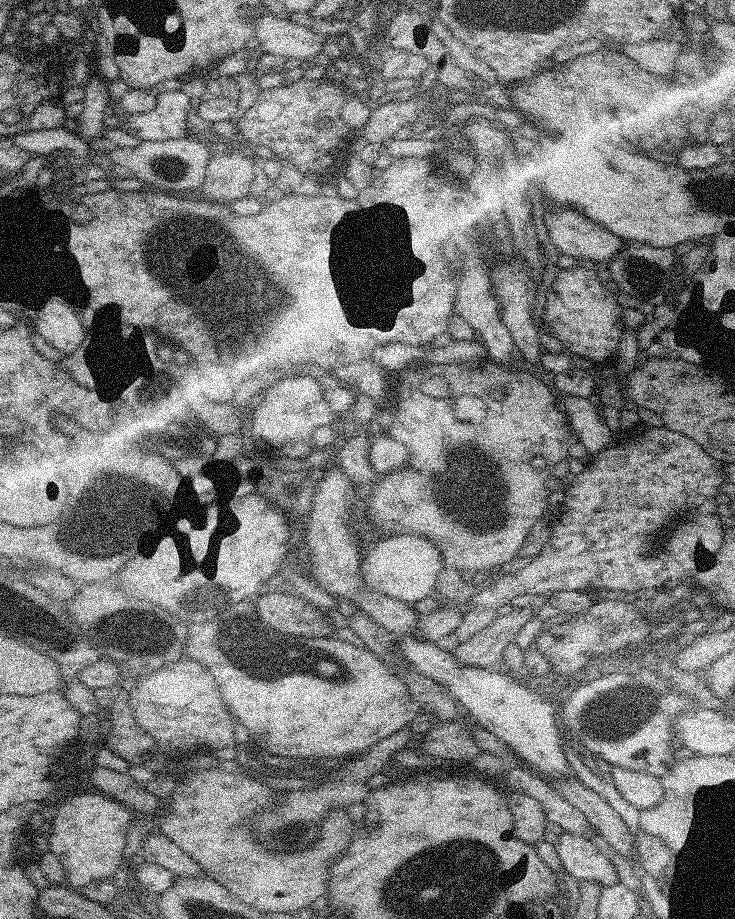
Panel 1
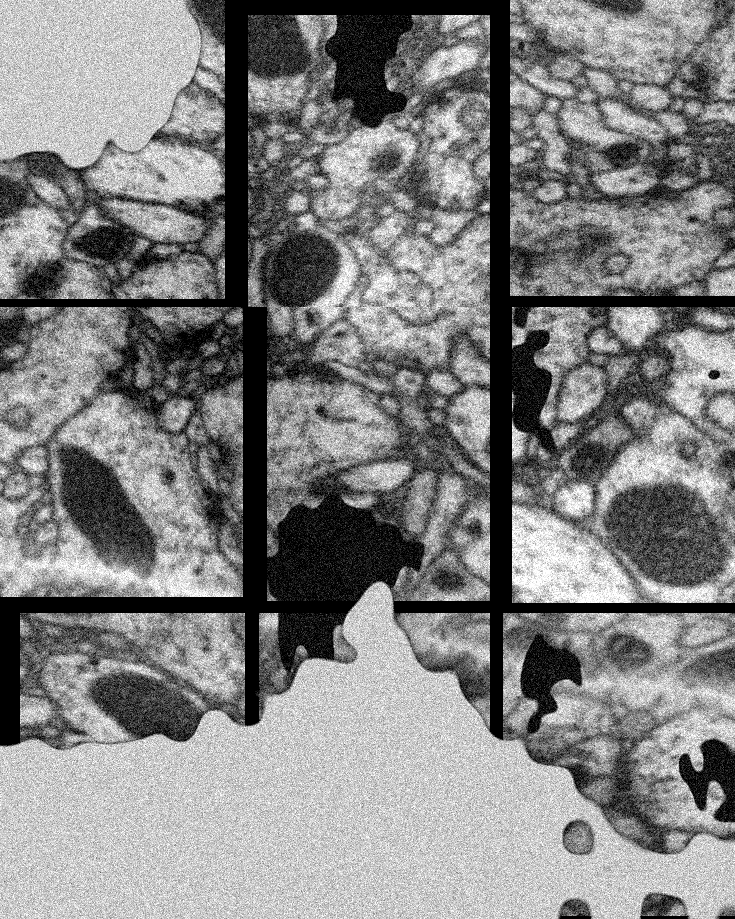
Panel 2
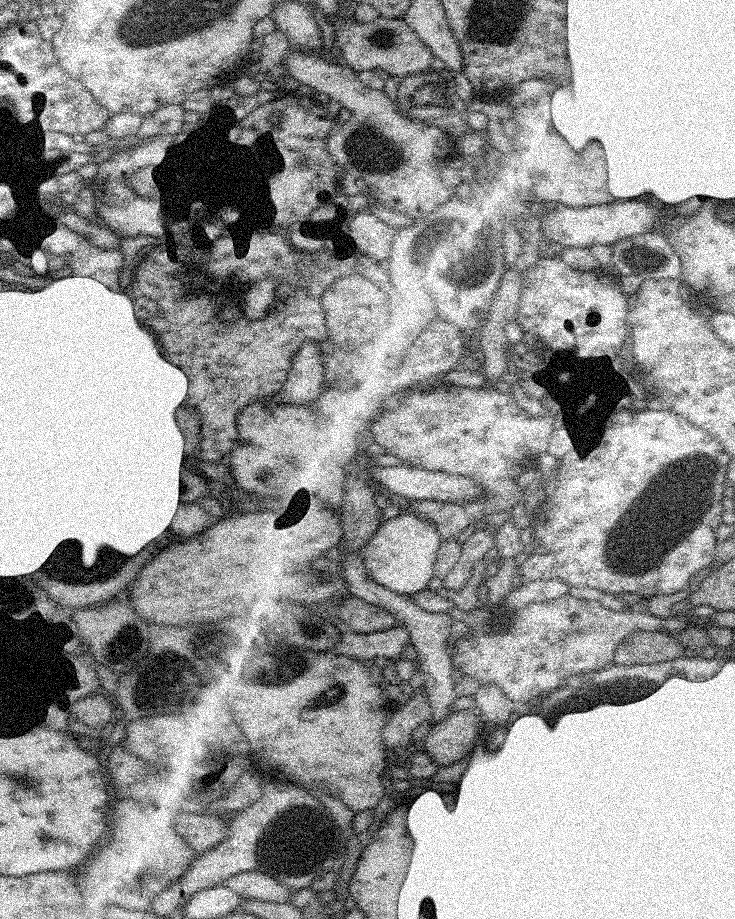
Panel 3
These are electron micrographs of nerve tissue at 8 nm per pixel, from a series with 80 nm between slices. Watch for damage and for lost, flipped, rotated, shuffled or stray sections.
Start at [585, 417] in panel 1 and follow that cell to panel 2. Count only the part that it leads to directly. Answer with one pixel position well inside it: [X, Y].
[173, 416]

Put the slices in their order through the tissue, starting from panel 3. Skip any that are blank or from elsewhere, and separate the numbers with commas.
3, 2, 1

